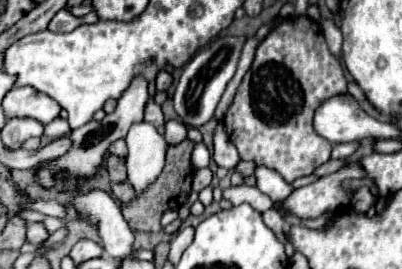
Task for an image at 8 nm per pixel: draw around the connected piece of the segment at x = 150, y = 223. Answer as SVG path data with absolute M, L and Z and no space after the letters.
M182 140L180 144L176 144L176 154L168 152L166 158L166 166L164 172L158 176L158 180L154 184L150 184L142 194L134 196L132 204L122 204L122 214L126 218L126 222L130 224L132 230L142 230L142 232L160 232L160 218L166 210L176 210L180 208L192 190L192 176L194 176L194 168L190 164L190 154L192 154L194 142L192 140Z

